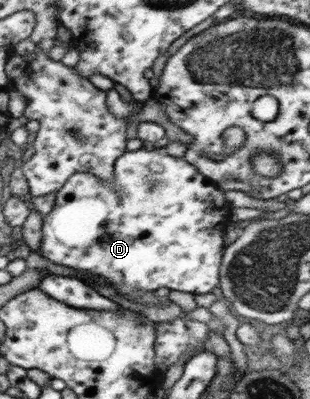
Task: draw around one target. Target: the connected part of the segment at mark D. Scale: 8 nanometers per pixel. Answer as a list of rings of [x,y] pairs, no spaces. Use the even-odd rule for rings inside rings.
[[[144,147],[140,150],[125,151],[114,161],[113,180],[99,180],[95,175],[89,173],[75,173],[71,175],[65,185],[56,193],[56,200],[53,209],[42,218],[42,245],[40,251],[41,256],[57,263],[57,265],[65,265],[75,270],[85,270],[103,277],[109,285],[113,285],[115,289],[119,289],[121,295],[125,299],[135,301],[138,293],[143,291],[154,292],[159,288],[177,289],[177,291],[185,291],[192,295],[203,295],[203,293],[211,293],[218,291],[218,285],[221,275],[221,262],[223,249],[223,227],[229,222],[232,210],[224,196],[223,191],[214,183],[211,183],[207,177],[203,176],[195,166],[191,165],[185,157],[173,157],[167,154],[163,149],[148,151]]]

